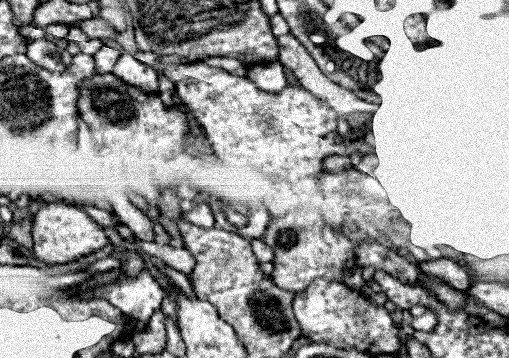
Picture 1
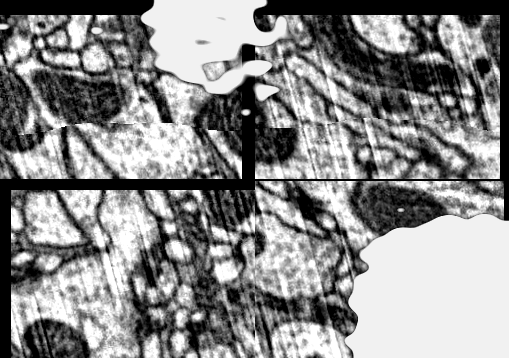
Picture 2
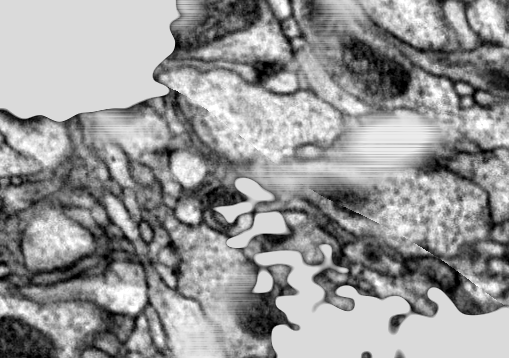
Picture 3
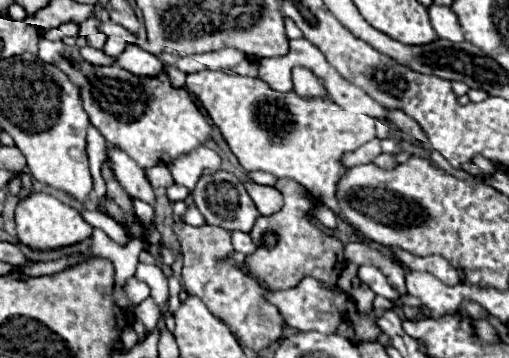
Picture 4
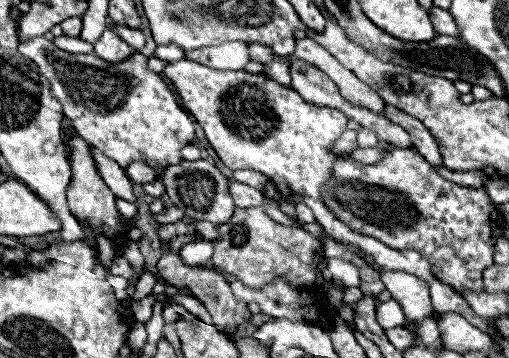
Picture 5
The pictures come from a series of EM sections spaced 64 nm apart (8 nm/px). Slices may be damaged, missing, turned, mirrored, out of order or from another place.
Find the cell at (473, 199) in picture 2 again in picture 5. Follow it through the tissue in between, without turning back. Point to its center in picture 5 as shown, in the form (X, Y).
(402, 201)

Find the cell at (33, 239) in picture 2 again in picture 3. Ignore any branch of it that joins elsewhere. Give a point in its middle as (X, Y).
(53, 242)

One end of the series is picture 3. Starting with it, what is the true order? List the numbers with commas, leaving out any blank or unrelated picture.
3, 1, 4, 5, 2

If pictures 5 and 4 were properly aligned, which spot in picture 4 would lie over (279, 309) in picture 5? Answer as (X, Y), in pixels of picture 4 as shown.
(304, 316)

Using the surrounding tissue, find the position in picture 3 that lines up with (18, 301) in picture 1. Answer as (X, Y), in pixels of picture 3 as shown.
(5, 299)

